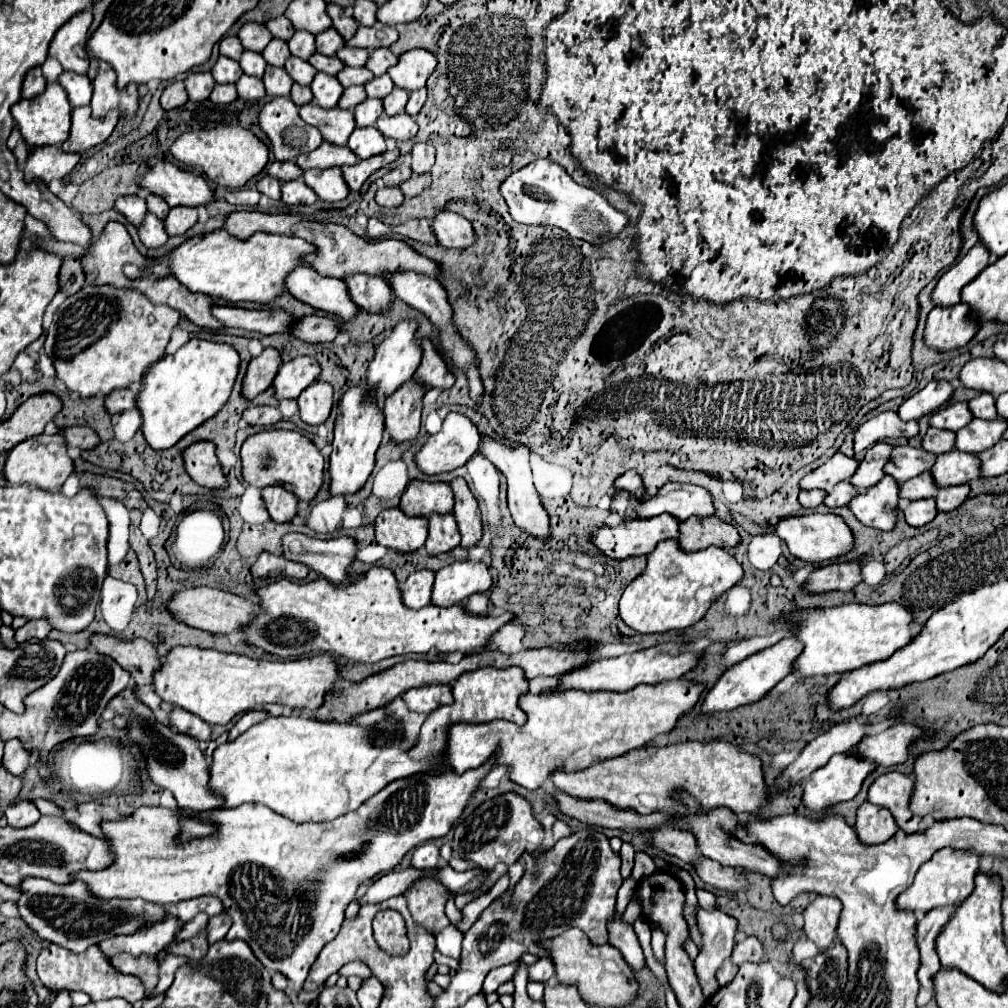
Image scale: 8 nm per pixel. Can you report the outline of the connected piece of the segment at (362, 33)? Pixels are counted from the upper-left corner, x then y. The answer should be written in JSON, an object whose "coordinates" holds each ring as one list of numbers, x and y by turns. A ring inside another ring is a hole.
{"coordinates":[[375,22,373,26,359,26,355,36,351,40,347,40,347,46,353,48,365,48,367,52,373,52,381,46,391,46,397,40,397,30,393,26,385,26]]}

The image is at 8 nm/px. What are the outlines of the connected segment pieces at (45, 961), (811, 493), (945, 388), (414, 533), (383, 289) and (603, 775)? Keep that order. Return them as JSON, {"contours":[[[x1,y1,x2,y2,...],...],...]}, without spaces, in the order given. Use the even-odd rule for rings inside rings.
{"contours":[[[55,944,47,946,39,958,37,958,37,974,41,978,41,982,53,990,53,992,61,992,61,990,81,990,85,994,89,994,93,1000,109,1000,109,998,125,998,127,1002,137,1002,145,998,145,986,137,976,125,976,121,972,117,972,111,962,101,954,99,946,87,948,81,954,73,954,67,948,57,948]],[[803,490,799,494,799,504,803,508,817,508,823,498,825,498,825,492,821,492,821,490]],[[933,380,923,390,919,390,917,394,913,394,911,398,907,398,899,406,897,414,905,422,907,420,919,420,921,416,925,416,925,414,941,408,951,398,951,394,953,394,953,388,951,388,949,382,945,382,945,380]],[[399,508,383,510,375,520,375,540,399,554,415,552,427,540,427,520,413,520]],[[349,274,349,276,343,276,343,280,347,284,349,298,357,304,357,308,383,312,391,306,393,292,387,286,387,280,383,280,383,276]],[[715,740,709,744,703,742,681,742,681,744,669,744,669,746,649,746,649,748,639,748,629,752,627,756,619,756,619,758,609,758,609,760,601,760,591,764,585,770,575,770,575,772,567,772,563,768,557,768,551,772,549,776,555,784,557,790,573,796,573,798,581,798,581,800,603,800,607,804,611,804,617,810,633,810,637,814,651,814,651,812,667,812,669,810,669,792,673,792,673,788,685,788,685,792,689,792,693,798,701,800,703,808,717,808,717,806,725,806,735,814,755,814,757,810,761,810,767,800,767,784,763,780,763,768,761,768,761,758,743,752,739,746,723,742,723,740]]]}

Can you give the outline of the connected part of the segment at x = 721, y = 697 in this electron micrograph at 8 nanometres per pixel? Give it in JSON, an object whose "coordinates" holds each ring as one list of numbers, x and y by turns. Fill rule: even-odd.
{"coordinates":[[785,638,781,642,777,642,771,648,765,648,741,662,737,662,735,666,727,668,725,674,719,678,719,682,715,684,713,690,709,690,705,702,703,702,703,712,721,712,721,710,733,710,739,708,743,704,753,704,759,702,763,696,767,696,767,692,779,684,785,676,789,676,793,672,793,664,797,660,797,656,801,654,803,644,797,638]]}

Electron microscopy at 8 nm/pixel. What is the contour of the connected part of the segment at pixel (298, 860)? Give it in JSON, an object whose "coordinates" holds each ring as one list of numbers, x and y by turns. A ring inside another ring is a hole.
{"coordinates":[[493,760,461,776,449,772,449,768,443,768,437,776,413,776,409,780,395,780,393,784,387,784,381,792,365,800,365,804,361,804,357,810,347,812,331,822,295,824,291,820,285,820,283,816,277,816,263,804,243,804,237,808,221,808,213,812,185,812,141,806,139,810,135,810,133,816,119,822,107,820,101,826,107,842,113,844,113,850,117,852,117,864,113,864,113,868,107,868,105,872,81,872,77,880,89,884,89,888,93,888,93,894,101,896,101,900,143,898,165,906,203,894,217,896,223,902,227,914,233,918,233,926,227,936,245,940,253,948,257,960,265,968,281,972,295,986,293,990,297,994,303,990,303,982,321,948,337,936,339,926,345,920,345,904,353,900,357,886,365,880,371,880,379,872,393,870,401,862,401,858,417,844,445,836,491,768],[183,814,191,814,201,822,213,824,215,834,179,840,179,822],[381,818,399,818,399,826,411,828,397,832,393,828,385,828,381,824]]}

